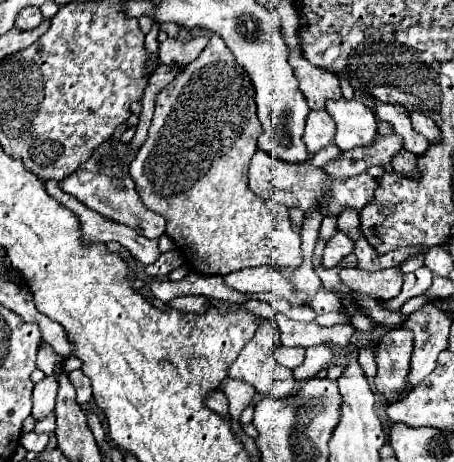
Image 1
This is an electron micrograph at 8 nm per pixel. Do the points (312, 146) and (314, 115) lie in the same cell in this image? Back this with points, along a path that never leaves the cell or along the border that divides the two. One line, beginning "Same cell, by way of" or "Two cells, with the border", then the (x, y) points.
Same cell, by way of (314, 131)

